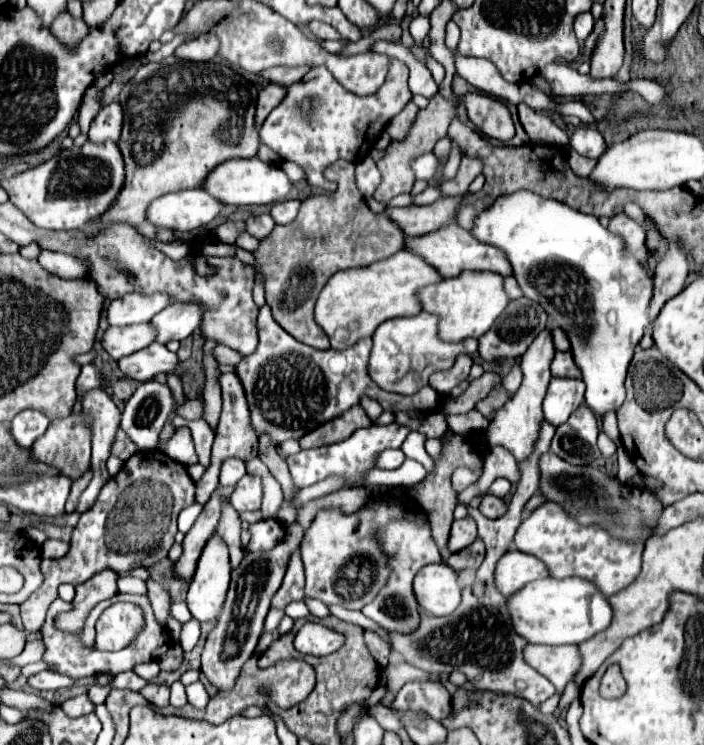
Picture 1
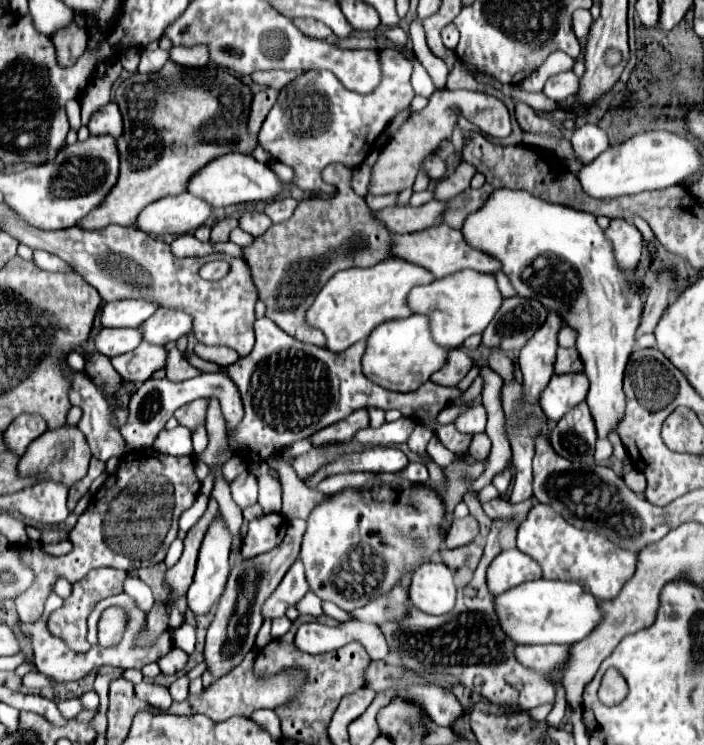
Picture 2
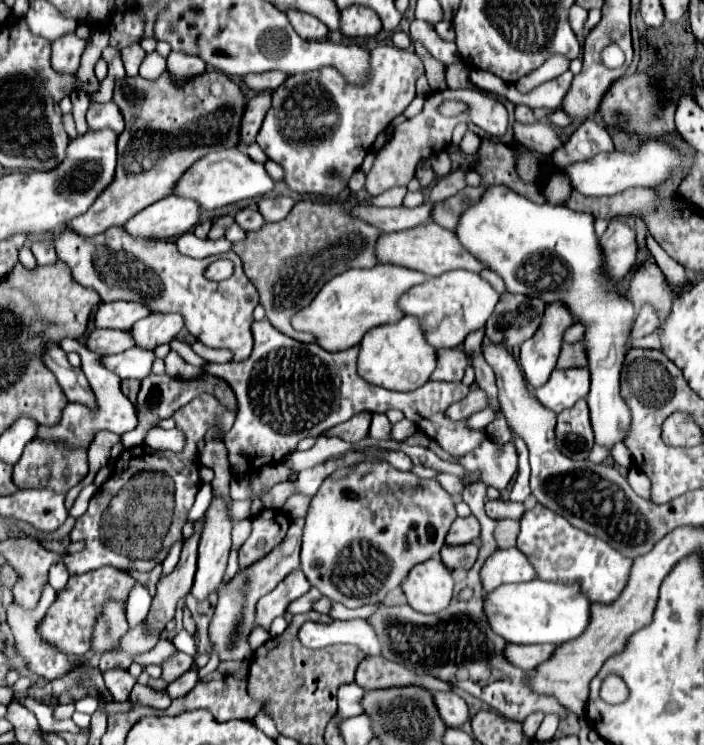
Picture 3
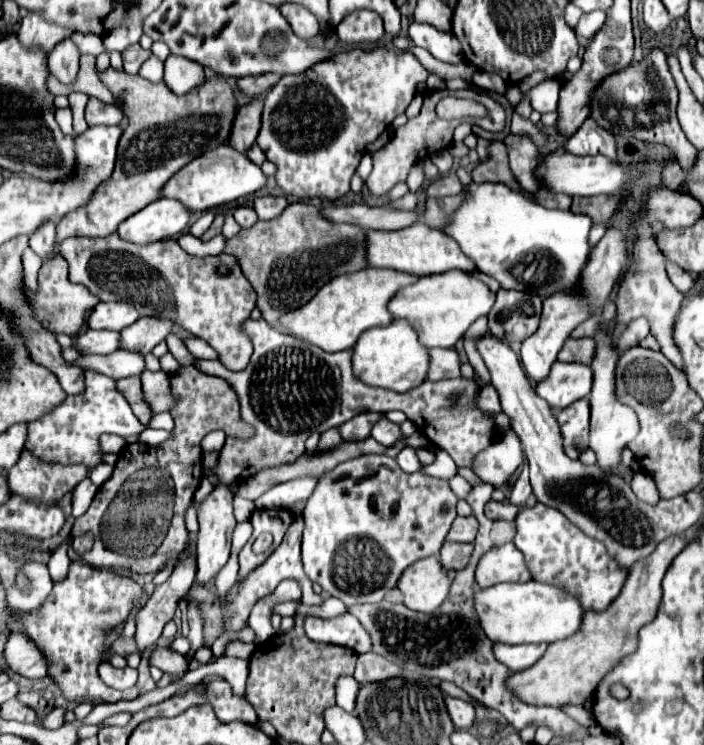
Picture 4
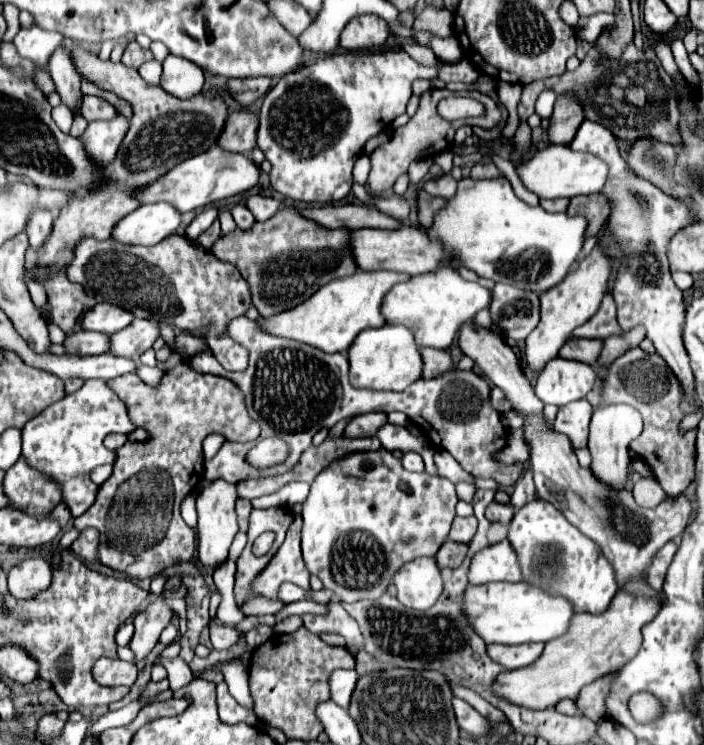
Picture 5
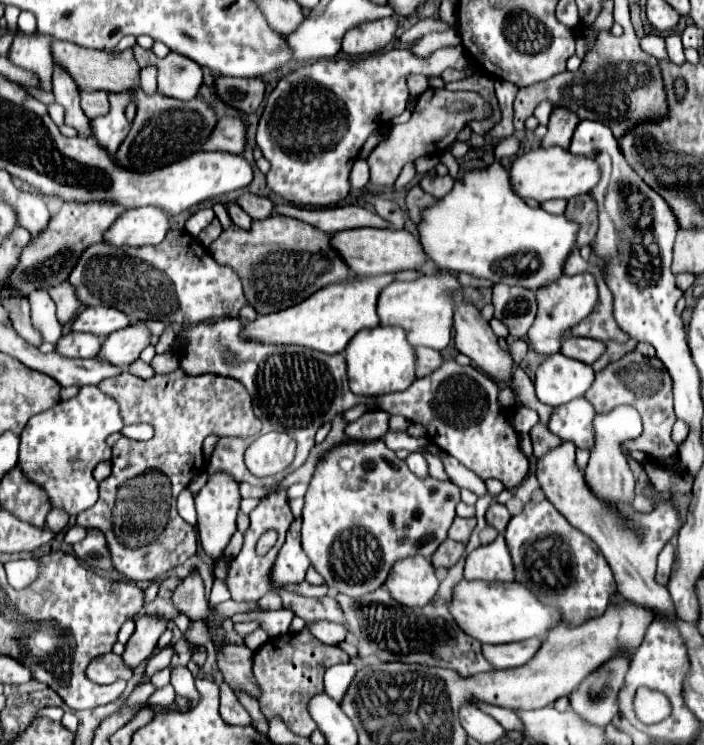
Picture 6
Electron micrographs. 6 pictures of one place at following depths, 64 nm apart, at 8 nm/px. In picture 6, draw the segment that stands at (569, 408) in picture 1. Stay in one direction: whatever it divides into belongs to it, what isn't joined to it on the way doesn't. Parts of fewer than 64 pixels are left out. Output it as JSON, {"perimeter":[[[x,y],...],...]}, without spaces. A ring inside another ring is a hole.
{"perimeter":[[[564,354],[548,356],[536,370],[536,396],[548,406],[560,406],[574,398],[584,396],[592,386],[592,366],[566,358]]]}

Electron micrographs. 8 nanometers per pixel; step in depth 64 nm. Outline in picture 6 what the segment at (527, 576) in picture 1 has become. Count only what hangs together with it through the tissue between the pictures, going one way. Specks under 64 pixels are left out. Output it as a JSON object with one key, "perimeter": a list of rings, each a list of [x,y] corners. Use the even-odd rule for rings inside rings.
{"perimeter":[[[502,534],[494,542],[484,544],[468,554],[466,566],[464,566],[464,578],[486,580],[486,582],[490,580],[514,582],[516,580],[512,556]]]}

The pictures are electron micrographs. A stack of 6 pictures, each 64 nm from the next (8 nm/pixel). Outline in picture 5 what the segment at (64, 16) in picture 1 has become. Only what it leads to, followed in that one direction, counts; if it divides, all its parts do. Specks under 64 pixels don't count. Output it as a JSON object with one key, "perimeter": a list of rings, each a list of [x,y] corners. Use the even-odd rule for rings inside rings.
{"perimeter":[[[56,48],[48,60],[46,68],[56,84],[56,92],[62,96],[62,102],[74,110],[74,104],[82,96],[80,92],[80,74],[76,70],[72,52],[66,48]]]}

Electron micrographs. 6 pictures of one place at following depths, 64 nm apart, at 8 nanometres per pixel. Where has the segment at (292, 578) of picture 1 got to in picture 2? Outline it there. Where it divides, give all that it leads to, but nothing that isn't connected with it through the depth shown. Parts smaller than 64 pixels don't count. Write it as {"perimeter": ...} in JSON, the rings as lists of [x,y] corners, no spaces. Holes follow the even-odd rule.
{"perimeter":[[[298,558],[292,568],[286,572],[284,580],[280,582],[280,588],[264,602],[264,618],[278,618],[284,616],[284,612],[300,602],[304,594],[308,592],[308,584],[304,578],[304,564]]]}

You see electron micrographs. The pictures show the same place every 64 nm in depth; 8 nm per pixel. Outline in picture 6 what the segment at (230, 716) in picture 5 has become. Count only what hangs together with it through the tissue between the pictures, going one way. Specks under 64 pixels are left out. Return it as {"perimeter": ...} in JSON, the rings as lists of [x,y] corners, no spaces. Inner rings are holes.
{"perimeter":[[[222,682],[220,689],[219,713],[221,718],[229,725],[248,726],[251,725],[251,716],[245,708],[236,700],[234,692],[226,682]]]}

